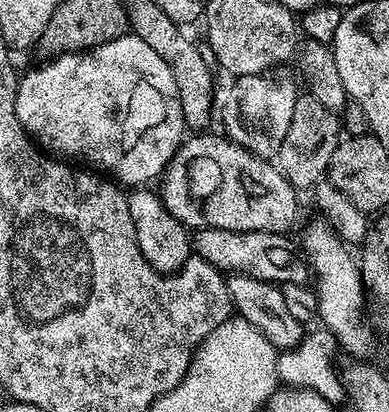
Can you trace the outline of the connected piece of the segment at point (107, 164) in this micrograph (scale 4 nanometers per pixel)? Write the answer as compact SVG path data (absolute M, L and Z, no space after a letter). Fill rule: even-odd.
M131 33L123 35L120 39L110 41L101 47L91 47L89 51L74 51L58 55L47 60L41 67L36 67L33 71L28 71L19 76L16 85L16 116L18 121L24 126L24 132L28 134L45 152L51 153L56 157L63 157L68 161L81 159L81 164L87 165L92 169L99 169L105 176L111 177L117 184L136 183L132 185L148 185L153 181L159 180L164 174L164 168L174 157L174 153L180 148L182 140L186 135L184 118L182 117L182 105L178 101L178 85L174 85L174 73L158 53L146 41L142 41Z

